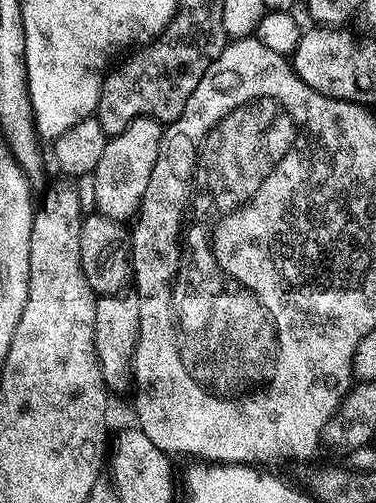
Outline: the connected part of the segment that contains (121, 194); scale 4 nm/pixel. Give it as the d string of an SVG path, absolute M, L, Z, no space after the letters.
M138 117L116 137L108 140L93 174L95 180L94 208L114 221L130 222L138 214L145 187L149 187L149 175L153 175L153 163L161 147L164 126L152 117Z

